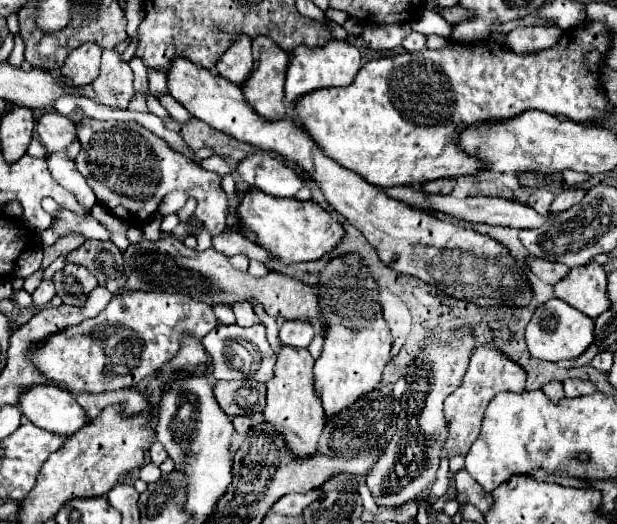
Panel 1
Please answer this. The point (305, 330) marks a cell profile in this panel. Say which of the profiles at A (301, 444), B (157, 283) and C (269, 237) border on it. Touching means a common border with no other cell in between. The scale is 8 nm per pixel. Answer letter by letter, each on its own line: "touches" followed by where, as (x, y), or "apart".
A: touches (292, 346)
B: touches (305, 319)
C: apart

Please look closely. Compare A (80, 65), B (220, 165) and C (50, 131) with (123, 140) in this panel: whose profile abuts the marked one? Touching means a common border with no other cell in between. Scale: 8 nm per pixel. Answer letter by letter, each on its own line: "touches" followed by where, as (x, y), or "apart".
A: apart
B: touches (209, 170)
C: touches (76, 132)

